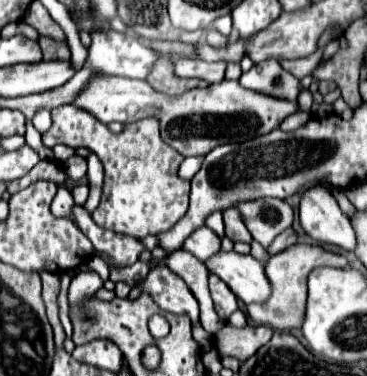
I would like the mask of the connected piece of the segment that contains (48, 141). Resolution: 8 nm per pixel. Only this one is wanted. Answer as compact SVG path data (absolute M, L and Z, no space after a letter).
M57 107L51 111L51 117L52 129L42 133L42 143L46 147L54 147L58 143L74 149L88 147L104 165L106 181L102 185L102 199L92 211L96 225L142 239L146 235L158 235L172 229L174 223L184 217L190 193L190 181L178 175L178 167L184 157L161 139L156 117L126 123L122 133L110 133L104 123L76 107Z

